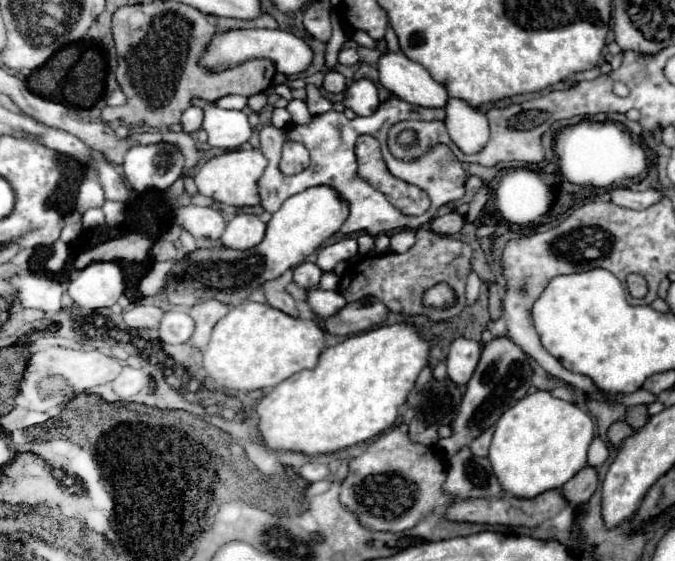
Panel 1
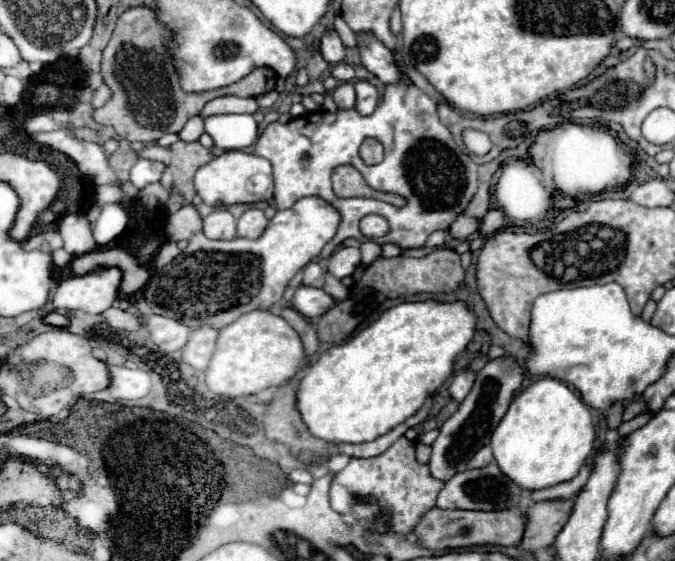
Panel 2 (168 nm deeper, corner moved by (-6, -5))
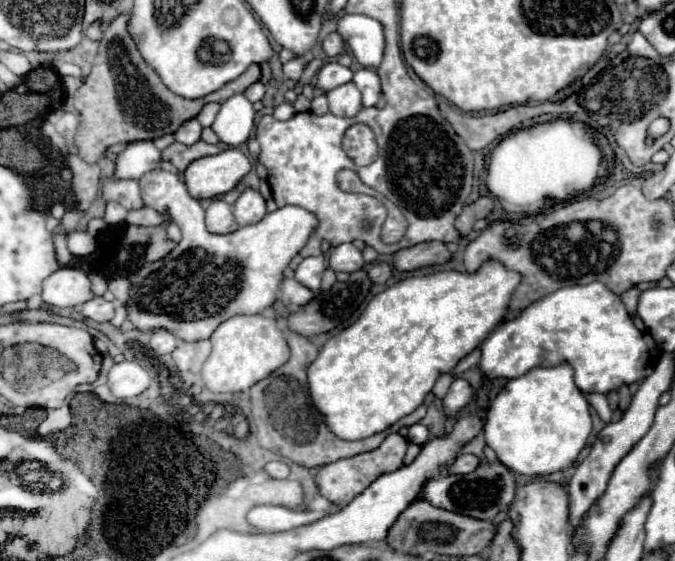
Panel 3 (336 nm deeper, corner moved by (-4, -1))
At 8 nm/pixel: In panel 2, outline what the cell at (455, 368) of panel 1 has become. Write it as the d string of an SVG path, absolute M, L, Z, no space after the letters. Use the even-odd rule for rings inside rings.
M462 370L460 374L456 374L450 382L450 388L448 388L450 398L456 402L462 402L474 384L474 378L476 378L476 374L470 370Z

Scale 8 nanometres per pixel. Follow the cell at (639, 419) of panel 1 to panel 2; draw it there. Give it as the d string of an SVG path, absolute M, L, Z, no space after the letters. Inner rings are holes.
M632 400L626 408L624 408L624 420L632 420L634 416L638 416L642 410L646 410L646 404L642 400Z

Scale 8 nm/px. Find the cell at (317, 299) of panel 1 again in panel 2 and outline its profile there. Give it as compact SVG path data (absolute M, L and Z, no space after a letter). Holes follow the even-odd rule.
M300 286L294 294L294 308L314 320L320 314L324 314L324 310L328 310L328 306L332 306L332 296L328 296L324 290L320 288L310 288L310 286Z

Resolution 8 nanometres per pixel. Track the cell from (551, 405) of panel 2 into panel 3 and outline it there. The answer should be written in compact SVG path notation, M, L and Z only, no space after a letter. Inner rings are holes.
M568 364L534 368L510 380L488 408L484 436L498 460L522 476L548 476L570 468L592 430L590 404L572 380Z

